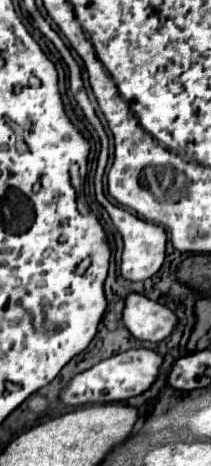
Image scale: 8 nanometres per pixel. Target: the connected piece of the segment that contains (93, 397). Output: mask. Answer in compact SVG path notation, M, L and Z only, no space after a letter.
M133 348L133 350L121 352L117 356L101 360L99 364L91 366L89 370L73 376L69 380L69 384L61 390L59 402L65 404L65 406L81 406L81 404L119 402L119 400L127 400L131 396L139 396L157 378L161 362L163 362L163 358L157 352L147 350L147 348Z

